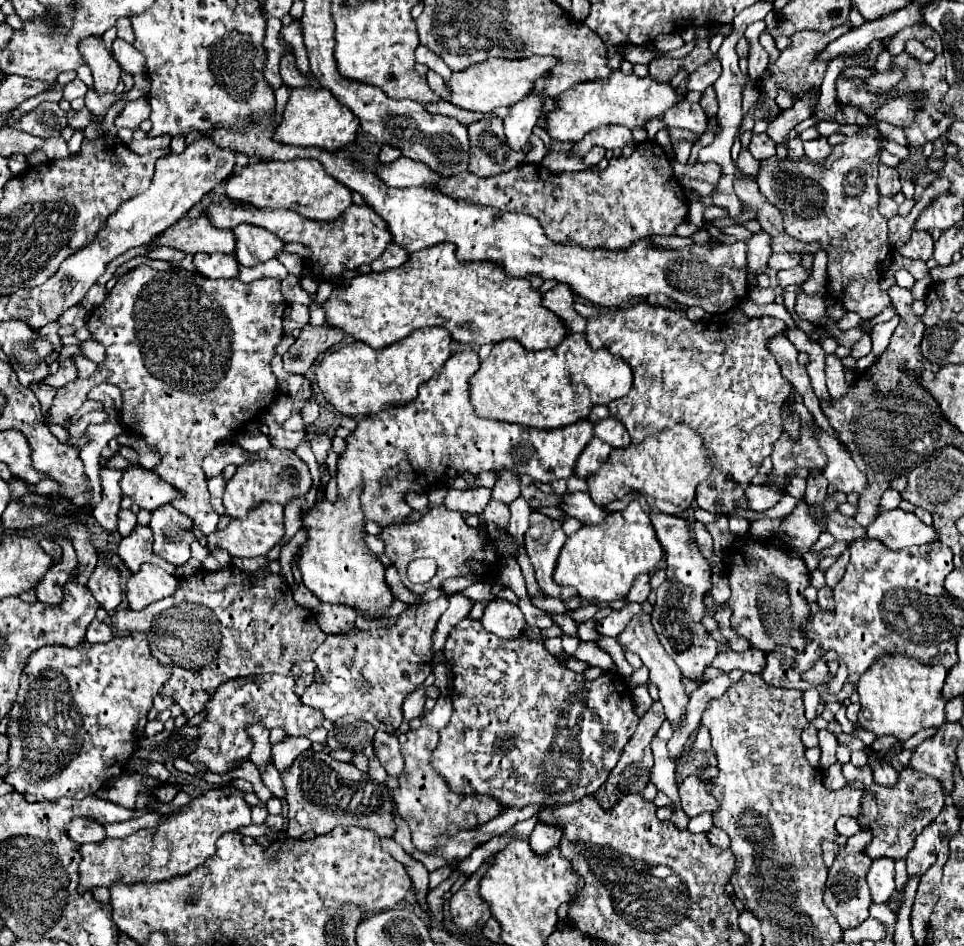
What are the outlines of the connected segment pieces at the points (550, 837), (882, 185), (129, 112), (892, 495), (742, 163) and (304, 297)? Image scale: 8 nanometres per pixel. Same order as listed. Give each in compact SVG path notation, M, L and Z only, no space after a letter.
M538 823L530 835L530 847L534 849L534 853L544 855L548 853L552 847L558 845L562 837L562 827L560 825L546 825L546 823Z
M880 165L880 175L878 175L878 189L880 195L884 197L894 197L896 193L900 193L900 175L896 169Z
M138 99L138 101L130 101L126 105L126 109L116 117L114 125L116 129L122 129L122 127L128 127L128 129L138 129L140 123L144 119L150 117L150 103L146 99Z
M888 489L888 491L882 495L882 499L880 499L878 511L880 511L880 513L884 513L884 511L890 511L890 509L896 509L900 501L902 501L900 493L898 493L896 489Z
M742 149L742 153L740 153L740 157L738 157L738 161L736 161L736 167L742 171L742 175L746 177L754 177L754 181L756 181L756 177L758 177L758 169L760 169L760 163L752 157L752 153L748 151L748 149Z
M288 275L286 279L283 279L280 289L288 303L302 303L302 305L310 305L312 303L308 293L300 285L300 279L294 277L294 275Z

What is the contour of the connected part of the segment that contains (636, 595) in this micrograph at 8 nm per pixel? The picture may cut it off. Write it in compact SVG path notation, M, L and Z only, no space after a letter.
M644 573L644 575L638 575L634 579L630 595L626 595L626 599L628 601L636 601L636 603L644 603L648 595L650 595L650 575Z

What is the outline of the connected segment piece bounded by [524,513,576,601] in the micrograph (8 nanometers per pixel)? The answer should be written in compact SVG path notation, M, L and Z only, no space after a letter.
M532 513L530 517L530 529L526 531L526 553L530 557L530 563L536 571L536 581L544 595L548 597L558 597L566 601L568 597L574 597L576 593L570 589L560 587L556 581L552 581L552 571L554 571L554 561L558 557L558 549L562 549L566 541L566 535L562 531L560 521L554 521L546 515Z

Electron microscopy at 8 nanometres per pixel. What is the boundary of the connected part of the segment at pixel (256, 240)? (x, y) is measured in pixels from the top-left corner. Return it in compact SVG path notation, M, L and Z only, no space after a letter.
M238 225L238 229L234 229L234 235L236 235L236 243L238 243L236 259L244 267L252 267L256 263L274 259L284 249L282 239L278 239L274 233L270 233L266 229Z

